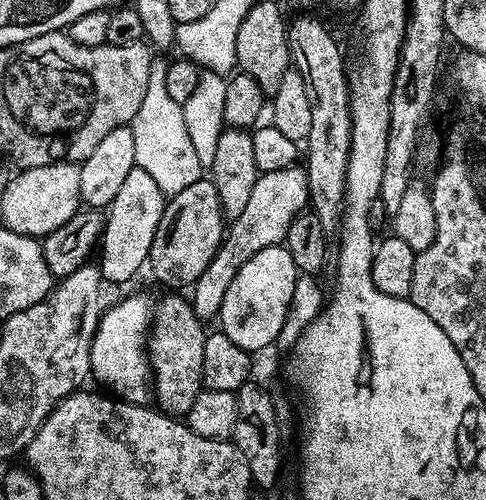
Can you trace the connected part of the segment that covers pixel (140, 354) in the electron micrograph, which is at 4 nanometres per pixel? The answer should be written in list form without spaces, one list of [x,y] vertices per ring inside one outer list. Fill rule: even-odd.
[[[128,296],[100,317],[100,325],[92,339],[90,376],[105,384],[113,397],[126,404],[147,405],[154,396],[152,371],[148,365],[148,329],[152,323],[154,304],[144,296]]]

